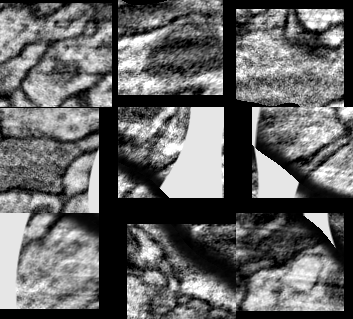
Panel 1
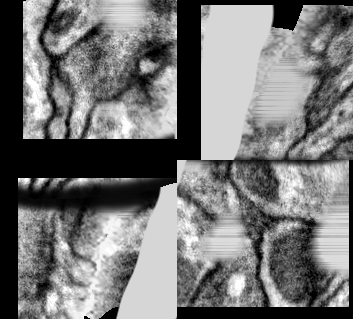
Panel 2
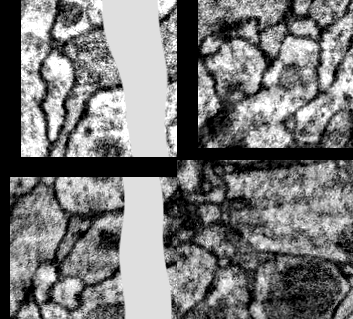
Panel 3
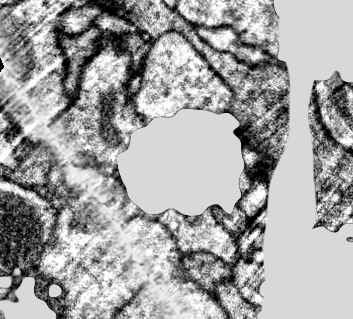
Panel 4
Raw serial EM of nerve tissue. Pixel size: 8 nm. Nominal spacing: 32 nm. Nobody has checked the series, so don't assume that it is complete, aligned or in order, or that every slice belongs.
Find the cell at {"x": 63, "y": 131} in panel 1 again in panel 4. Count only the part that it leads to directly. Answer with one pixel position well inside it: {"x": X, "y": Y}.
{"x": 177, "y": 92}

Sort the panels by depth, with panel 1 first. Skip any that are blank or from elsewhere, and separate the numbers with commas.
1, 3, 2, 4

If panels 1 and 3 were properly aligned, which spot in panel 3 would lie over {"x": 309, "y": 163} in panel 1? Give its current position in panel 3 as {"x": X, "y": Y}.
{"x": 72, "y": 236}

